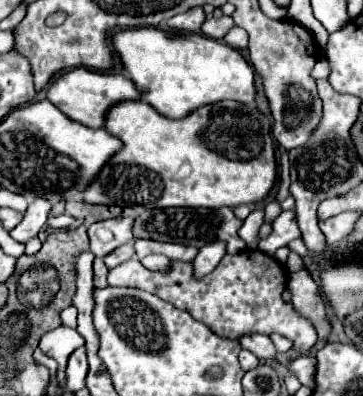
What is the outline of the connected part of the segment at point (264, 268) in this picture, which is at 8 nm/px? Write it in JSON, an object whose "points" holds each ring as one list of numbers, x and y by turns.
{"points":[[260,251,224,255,218,267,200,281,192,277,192,263,174,261,168,273,154,273,148,271,138,259,130,259,108,271,108,285,136,287,154,293,178,309,192,313,194,319,206,323,216,335,224,335,228,339,238,339,240,335,252,333,280,333,288,337,294,343,292,349,302,355,306,355,318,339,310,321,302,319,294,307,282,301,282,291,286,289,284,267,274,257,268,257]]}

